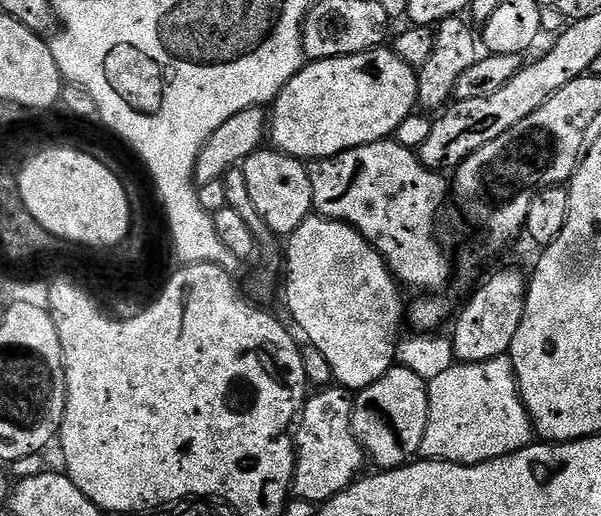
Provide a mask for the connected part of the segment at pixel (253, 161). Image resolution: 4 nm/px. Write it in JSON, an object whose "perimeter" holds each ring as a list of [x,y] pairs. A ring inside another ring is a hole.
{"perimeter":[[[277,149],[266,150],[253,151],[240,166],[244,181],[248,181],[248,197],[252,197],[252,205],[256,205],[265,230],[288,237],[314,211],[310,172],[303,160],[293,159]]]}

